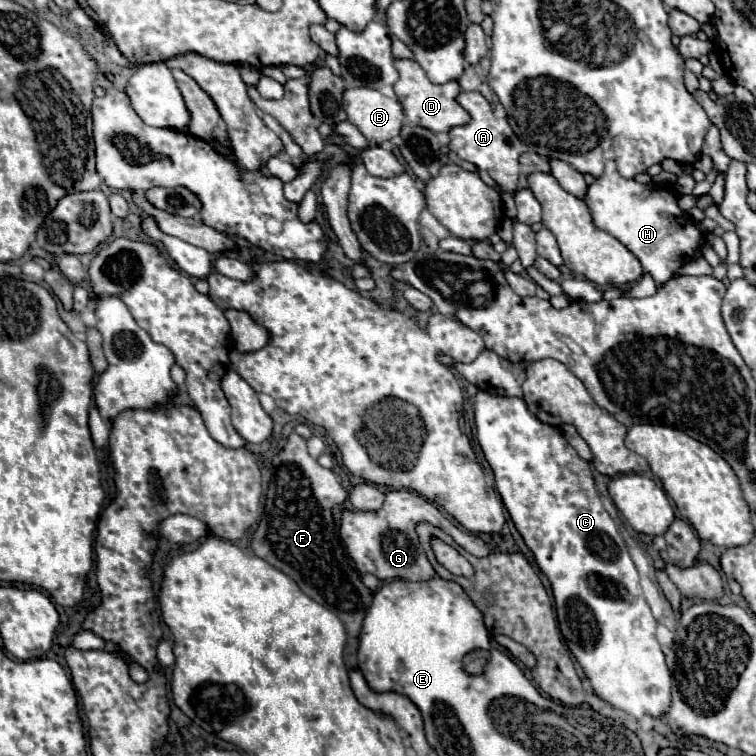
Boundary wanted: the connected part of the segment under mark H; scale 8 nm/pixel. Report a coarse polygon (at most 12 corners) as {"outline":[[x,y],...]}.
{"outline":[[616,173],[588,187],[594,225],[660,287],[704,233],[674,187]]}

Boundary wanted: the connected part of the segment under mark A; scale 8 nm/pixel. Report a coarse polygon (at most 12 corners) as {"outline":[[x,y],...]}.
{"outline":[[476,91],[456,103],[470,121],[452,127],[450,151],[486,171],[516,217],[518,157],[526,151],[506,119]]}

